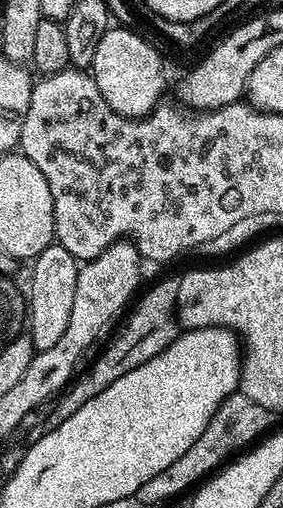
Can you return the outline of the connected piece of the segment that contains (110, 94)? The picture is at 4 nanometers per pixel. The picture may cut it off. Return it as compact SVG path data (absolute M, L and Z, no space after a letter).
M110 28L99 40L99 48L95 48L95 60L91 67L95 84L99 92L103 92L103 100L107 100L107 104L111 104L111 108L124 118L143 118L162 101L161 93L165 90L165 66L161 63L160 52L153 46L156 45L150 39L141 37L134 30Z

